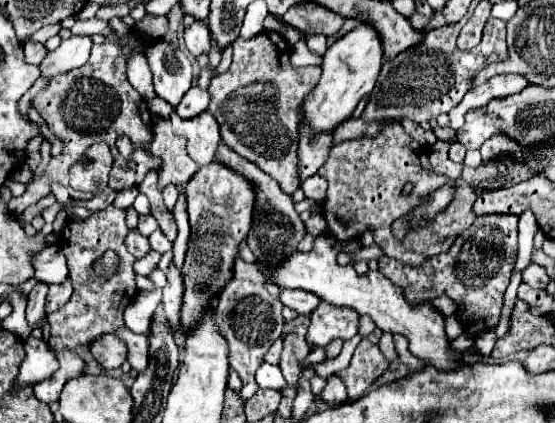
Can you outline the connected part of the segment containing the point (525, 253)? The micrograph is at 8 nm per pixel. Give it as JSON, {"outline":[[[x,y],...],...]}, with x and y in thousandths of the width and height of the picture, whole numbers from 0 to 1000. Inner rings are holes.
{"outline":[[[944,496],[937,506],[937,525],[933,525],[933,572],[937,572],[937,586],[933,586],[933,615],[930,615],[926,643],[941,643],[944,634],[955,629],[959,567],[962,567],[966,544],[969,544],[969,525],[966,525],[962,501],[959,496]]]}

